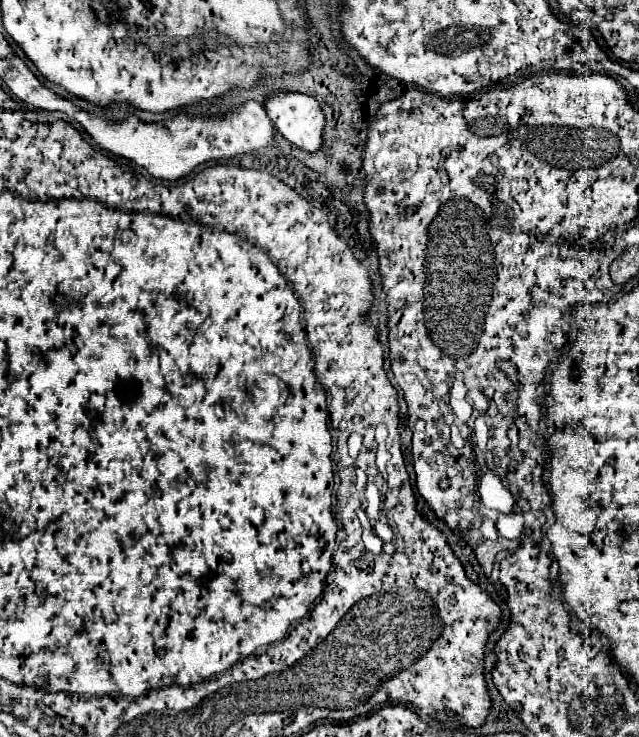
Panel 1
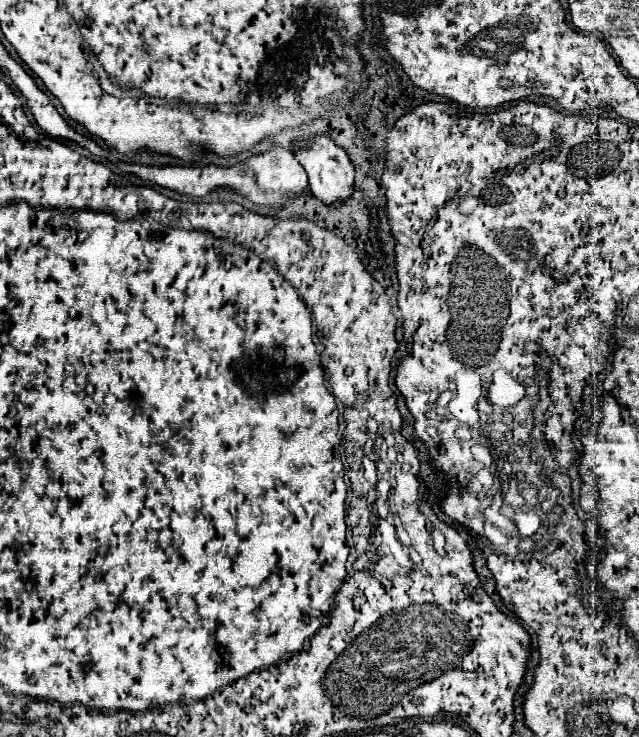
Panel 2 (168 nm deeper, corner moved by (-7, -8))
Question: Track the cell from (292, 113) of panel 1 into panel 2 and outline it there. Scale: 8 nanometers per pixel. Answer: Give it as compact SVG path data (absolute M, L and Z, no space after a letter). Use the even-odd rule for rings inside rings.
M320 135L320 137L314 139L314 145L310 149L296 151L296 159L306 169L308 179L310 179L312 195L318 201L332 207L332 205L344 203L352 197L352 193L354 193L354 165L348 159L348 155L344 153L344 149L340 149L338 145L332 143L330 135Z

